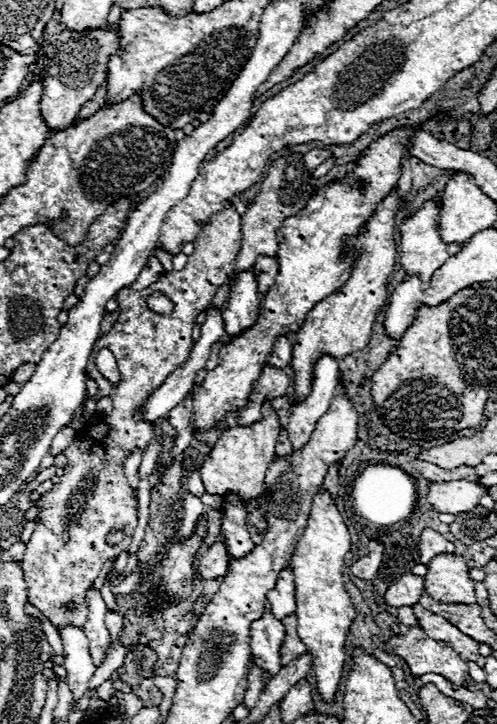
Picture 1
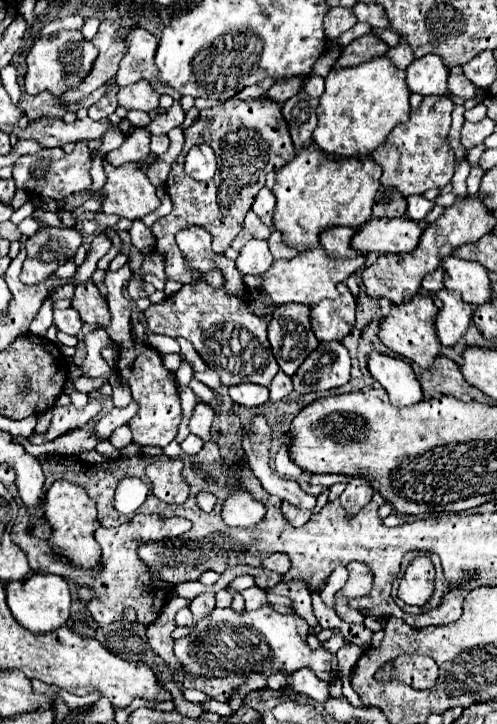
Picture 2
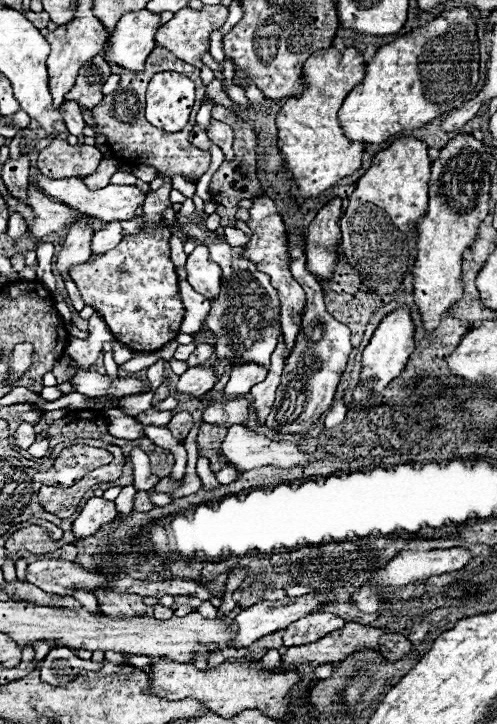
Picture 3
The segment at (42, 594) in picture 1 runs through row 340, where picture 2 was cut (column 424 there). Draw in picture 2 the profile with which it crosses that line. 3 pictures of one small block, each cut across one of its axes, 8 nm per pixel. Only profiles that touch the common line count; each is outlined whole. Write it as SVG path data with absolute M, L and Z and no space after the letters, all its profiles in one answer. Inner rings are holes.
M424 96L418 108L412 108L408 122L396 126L386 142L378 146L372 156L382 166L382 186L390 186L400 190L404 196L424 194L428 188L442 190L454 174L456 156L452 146L448 144L450 132L450 114L454 110L454 102L446 96Z

